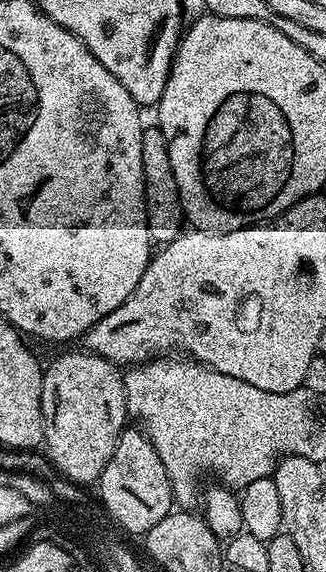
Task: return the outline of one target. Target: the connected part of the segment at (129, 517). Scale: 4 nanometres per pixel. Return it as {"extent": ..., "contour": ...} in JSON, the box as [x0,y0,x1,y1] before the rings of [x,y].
{"extent":[97,429,173,535],"contour":[[[124,429],[117,440],[117,448],[105,464],[97,483],[99,498],[105,509],[111,513],[110,521],[120,531],[128,530],[131,534],[146,535],[153,524],[165,520],[165,516],[173,509],[173,495],[169,472],[165,472],[165,464],[161,464],[161,456],[157,456],[157,448],[148,440],[142,429]]]}

